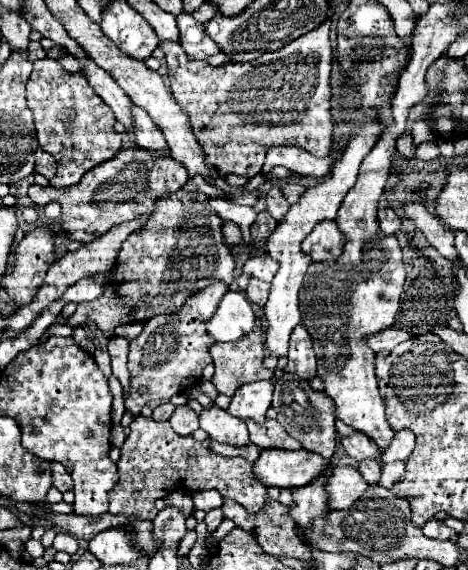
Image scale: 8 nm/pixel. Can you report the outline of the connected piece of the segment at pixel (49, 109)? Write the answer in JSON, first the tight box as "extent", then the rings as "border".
{"extent":[26,58,122,188],"border":[[[44,58],[33,63],[26,86],[27,105],[34,112],[34,124],[42,150],[58,162],[58,172],[50,180],[54,188],[66,188],[92,170],[94,166],[114,158],[122,148],[120,134],[114,132],[114,114],[108,104],[88,86],[84,74],[66,72],[56,60]]]}

